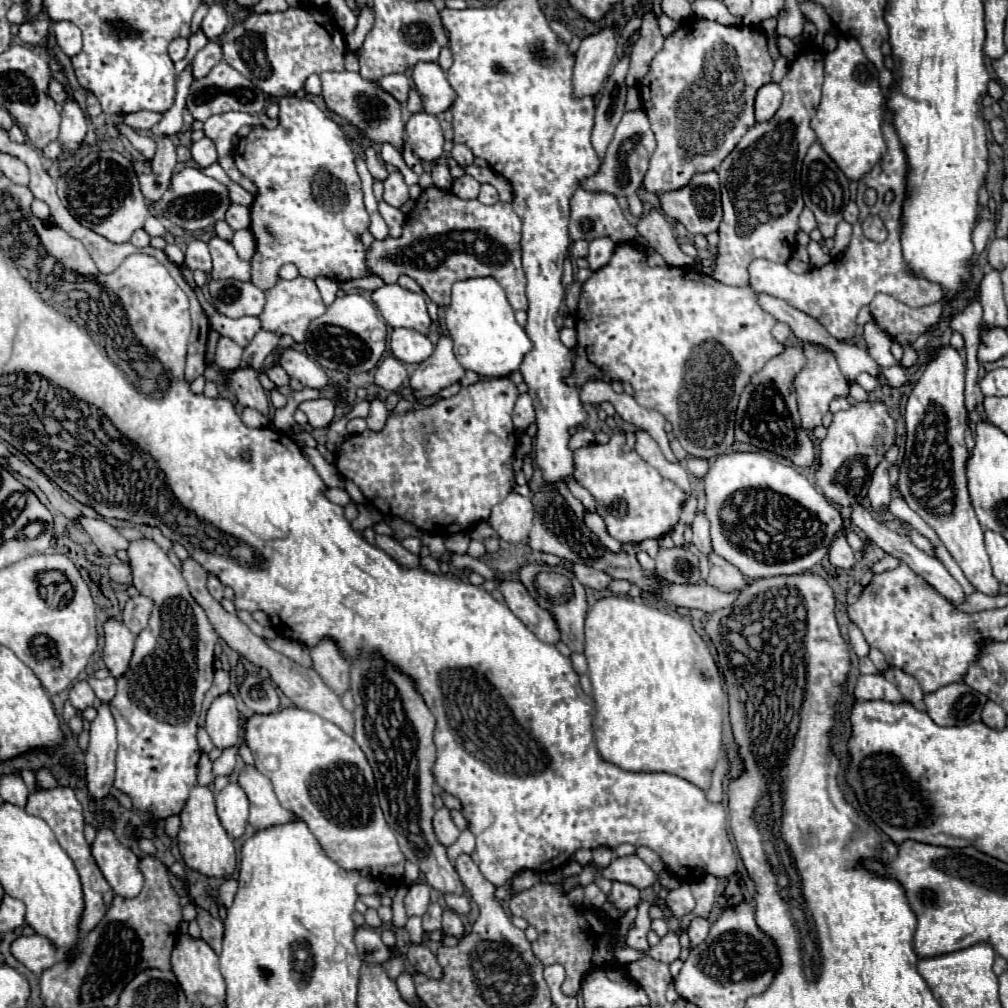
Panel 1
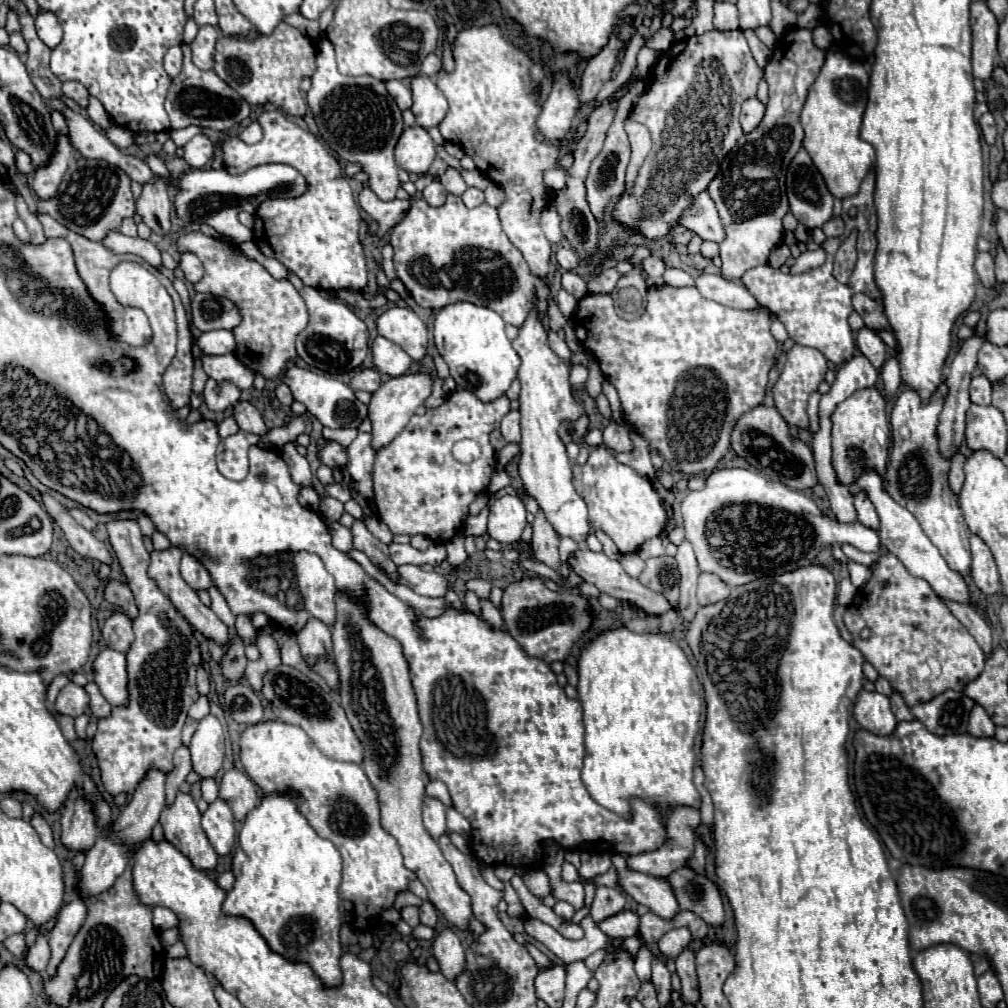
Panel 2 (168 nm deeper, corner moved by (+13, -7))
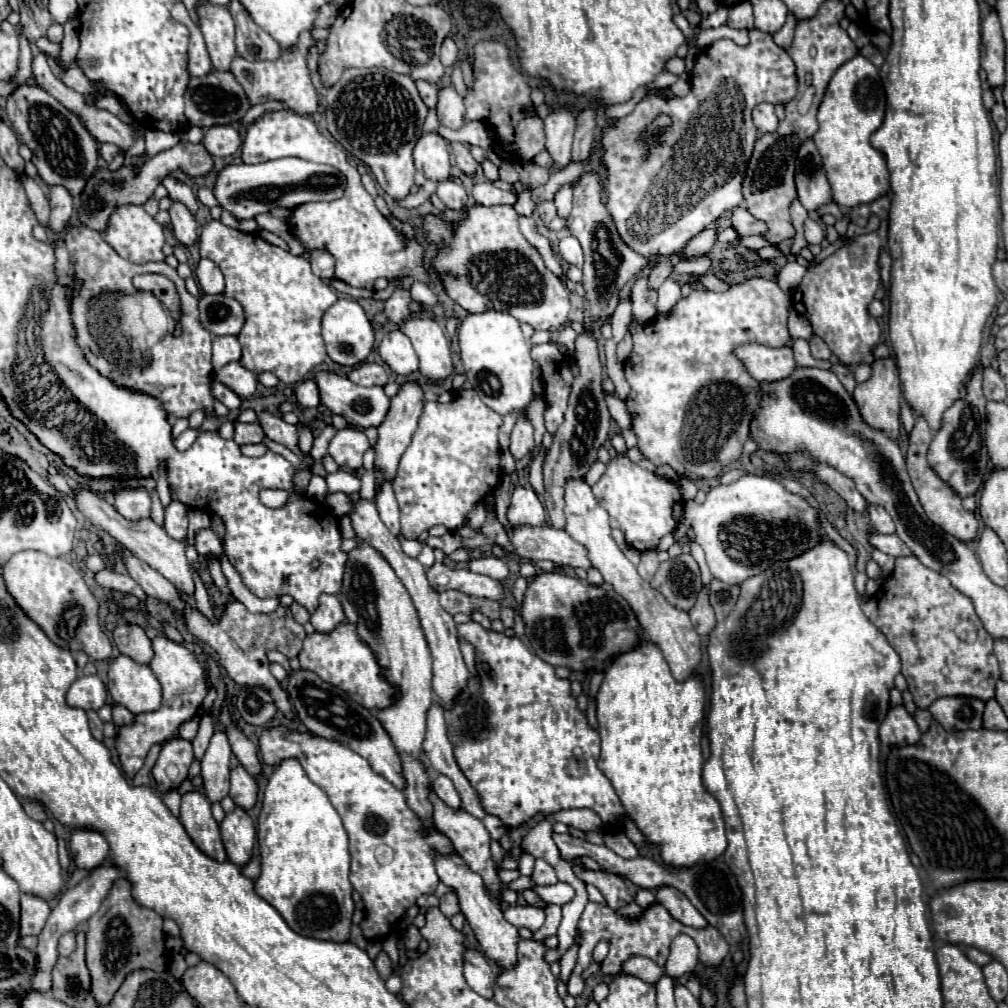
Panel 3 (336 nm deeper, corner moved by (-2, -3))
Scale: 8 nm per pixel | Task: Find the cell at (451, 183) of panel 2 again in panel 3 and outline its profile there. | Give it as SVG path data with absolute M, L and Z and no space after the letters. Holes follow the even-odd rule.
M452 142L452 148L454 148L454 156L456 156L456 166L462 170L462 174L466 174L466 176L472 178L476 174L478 162L472 158L468 146L466 144L458 144L458 142Z

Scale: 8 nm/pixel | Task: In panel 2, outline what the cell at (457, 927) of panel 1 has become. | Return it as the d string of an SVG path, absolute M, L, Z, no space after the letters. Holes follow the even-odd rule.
M443 930L437 934L433 942L433 956L437 958L441 974L447 980L455 982L455 978L465 972L465 950L455 932Z

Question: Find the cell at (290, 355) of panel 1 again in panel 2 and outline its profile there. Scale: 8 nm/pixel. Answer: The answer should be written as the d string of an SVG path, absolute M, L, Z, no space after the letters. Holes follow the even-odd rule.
M293 366L283 374L283 382L291 388L293 398L307 406L307 410L327 428L359 428L359 424L367 418L367 406L355 398L355 392L329 376L319 376L307 368Z

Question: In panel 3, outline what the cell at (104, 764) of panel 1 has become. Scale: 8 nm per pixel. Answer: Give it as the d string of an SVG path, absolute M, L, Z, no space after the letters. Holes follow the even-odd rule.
M88 828L72 830L70 852L78 868L92 870L104 864L104 860L108 858L108 850L110 850L108 840L98 830L88 830Z

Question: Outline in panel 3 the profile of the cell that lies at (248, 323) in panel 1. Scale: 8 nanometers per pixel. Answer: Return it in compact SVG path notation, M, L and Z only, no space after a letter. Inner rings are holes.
M216 336L212 342L212 364L214 372L220 370L220 366L238 360L240 358L240 342L236 336Z

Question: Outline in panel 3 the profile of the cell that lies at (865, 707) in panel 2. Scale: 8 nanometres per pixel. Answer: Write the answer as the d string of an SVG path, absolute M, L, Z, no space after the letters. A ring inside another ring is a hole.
M890 706L880 724L880 740L886 746L916 744L920 740L920 730L904 706Z

